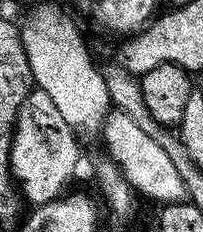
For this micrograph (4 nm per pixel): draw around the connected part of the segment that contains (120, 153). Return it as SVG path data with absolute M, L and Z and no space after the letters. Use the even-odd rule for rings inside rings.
M120 113L108 114L106 131L106 154L118 165L121 173L142 198L144 195L145 198L159 203L158 205L178 203L184 198L181 173L177 173L173 161L169 161L169 153L165 153L165 149L161 149L161 145L157 145L157 141L153 141L153 137L149 137L149 133L145 133L145 129L141 129L141 125L133 121L133 117Z

